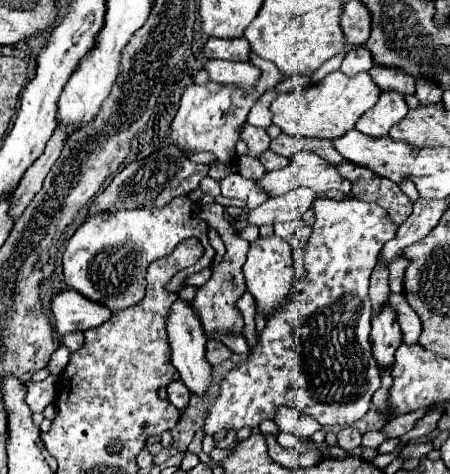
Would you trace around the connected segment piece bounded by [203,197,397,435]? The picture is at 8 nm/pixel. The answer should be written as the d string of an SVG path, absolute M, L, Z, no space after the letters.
M317 197L313 201L313 209L315 209L315 225L313 225L313 233L309 237L309 243L307 247L299 253L299 265L307 271L305 273L305 279L297 279L295 281L295 287L293 287L293 295L291 299L281 307L279 313L271 315L271 319L267 319L267 325L261 333L261 339L257 343L257 347L253 347L251 355L249 355L249 361L243 361L239 367L235 367L223 381L221 381L221 393L215 401L215 405L211 407L209 411L209 417L205 421L205 435L215 435L219 431L229 431L229 429L241 429L241 427L257 427L263 419L273 419L275 415L275 407L279 405L291 405L295 407L297 411L303 411L305 415L311 415L313 419L317 419L321 425L351 425L353 421L361 419L367 411L369 411L369 403L371 403L371 397L373 393L379 389L381 385L381 379L379 379L379 369L377 369L377 363L371 355L371 345L369 345L369 331L371 331L371 301L369 301L369 295L367 295L367 287L369 287L369 277L371 277L371 271L375 269L377 265L377 255L379 251L383 249L383 245L387 241L393 239L395 231L397 231L397 225L391 221L391 217L387 215L387 211L383 207L379 207L377 203L365 203L365 201L359 201L359 199L353 199L353 197L345 197L343 201L335 201L335 199L329 199L329 197Z

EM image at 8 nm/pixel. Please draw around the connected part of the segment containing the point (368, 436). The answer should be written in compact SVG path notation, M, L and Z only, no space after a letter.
M368 431L363 434L361 445L357 449L349 452L348 455L360 457L364 448L378 448L386 439L387 437L381 432Z

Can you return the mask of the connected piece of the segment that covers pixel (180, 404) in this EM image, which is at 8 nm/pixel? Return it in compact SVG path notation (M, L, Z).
M177 379L177 381L171 381L171 383L167 385L167 397L169 397L169 401L171 401L177 409L183 409L183 407L187 405L191 393L187 391L185 383L183 383L181 379Z

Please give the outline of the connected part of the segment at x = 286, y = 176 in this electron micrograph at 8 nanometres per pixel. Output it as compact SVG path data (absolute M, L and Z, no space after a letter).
M299 151L289 159L285 169L269 171L255 183L267 197L279 197L295 187L309 187L317 195L323 195L329 189L339 189L345 195L351 191L351 181L343 179L331 163L309 151Z

